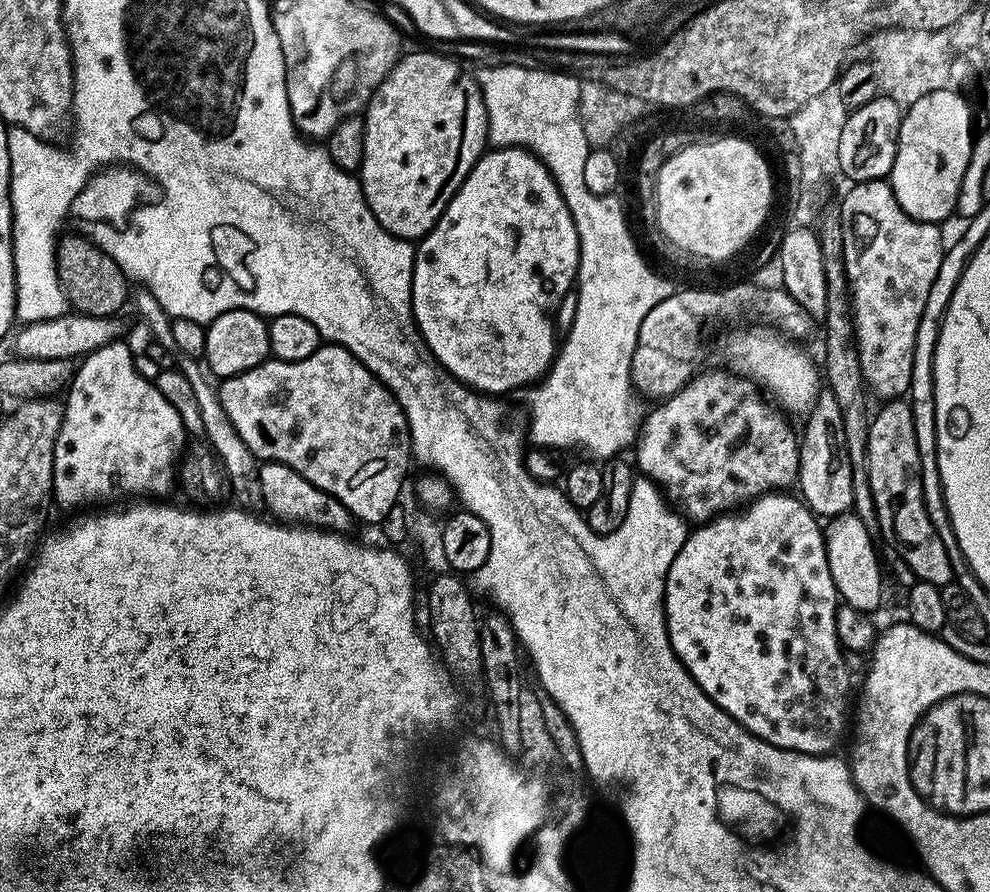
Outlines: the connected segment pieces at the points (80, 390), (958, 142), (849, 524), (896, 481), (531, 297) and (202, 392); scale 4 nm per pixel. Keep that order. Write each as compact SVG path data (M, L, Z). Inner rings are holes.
M123 339L110 341L109 344L96 349L79 361L78 367L75 369L74 375L66 388L66 395L63 397L64 417L62 418L62 426L58 430L58 438L54 446L54 482L52 483L52 495L57 505L61 504L64 508L80 508L76 510L84 510L87 504L96 504L92 506L100 506L103 500L112 500L115 496L128 496L132 498L164 498L178 480L178 465L181 456L186 452L186 429L182 418L178 414L178 410L174 410L174 406L170 406L170 402L166 402L163 391L153 381L147 380L135 369L133 360L134 352L123 344Z
M951 87L926 94L918 102L907 105L900 121L900 137L896 147L896 157L890 183L902 210L915 220L925 220L927 224L940 224L956 211L958 186L962 186L962 174L966 174L966 162L970 162L970 150L974 139L972 132L972 108Z
M845 514L831 517L823 529L826 558L830 574L834 578L836 595L841 601L858 610L872 614L880 604L884 584L880 581L880 560L876 557L874 538L856 515Z
M892 398L880 409L875 409L871 417L868 434L867 464L870 490L873 492L874 506L877 508L877 520L880 523L879 535L893 548L895 555L910 566L917 580L925 580L942 589L953 583L952 560L948 557L948 548L945 537L934 530L928 507L924 504L924 487L922 478L926 474L922 470L922 458L918 454L918 446L922 442L916 436L916 417L912 414L912 404L904 398Z
M497 148L485 151L480 160L470 170L459 190L450 198L446 210L426 235L416 244L416 261L412 271L412 316L420 335L428 343L436 361L449 372L455 380L460 380L469 388L485 394L504 394L515 388L521 390L537 383L552 366L558 351L558 333L554 327L554 313L560 299L573 291L574 281L580 271L580 239L570 218L570 210L562 198L556 179L539 158L526 148Z
M185 357L182 363L184 363L185 376L183 379L185 383L192 386L195 401L198 402L199 414L202 417L203 435L217 456L217 459L224 467L227 483L235 505L243 509L244 512L261 513L265 507L264 499L262 498L259 461L246 444L242 442L242 438L238 436L238 432L234 430L233 423L230 422L225 410L222 408L217 389L213 384L211 386L208 382L209 377L206 375L203 365L195 357ZM199 364L201 364L201 366Z

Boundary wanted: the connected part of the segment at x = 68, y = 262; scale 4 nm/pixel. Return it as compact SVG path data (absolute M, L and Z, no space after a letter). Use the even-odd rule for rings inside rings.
M70 234L67 236L63 235L58 241L56 245L56 269L58 270L58 276L59 276L59 282L64 290L64 296L68 300L69 307L75 312L79 314L83 314L85 316L90 317L106 317L111 318L115 317L116 315L119 315L121 312L120 310L123 308L127 298L129 301L130 298L130 292L128 296L128 287L130 287L130 281L128 277L125 275L124 271L118 266L116 262L112 258L110 258L109 255L105 254L105 252L97 247L95 243L93 243L91 240L89 240L85 235L80 234L80 236L76 234Z

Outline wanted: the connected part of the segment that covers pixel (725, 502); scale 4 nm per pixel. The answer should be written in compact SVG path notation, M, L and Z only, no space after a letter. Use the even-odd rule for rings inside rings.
M731 370L704 371L697 371L688 383L672 396L661 399L657 403L660 405L643 417L634 445L635 467L639 471L641 468L644 471L641 473L663 490L689 521L696 520L692 522L715 520L751 504L759 496L787 489L787 484L797 479L800 470L798 436L788 425L789 417L775 403L769 402L747 376Z

